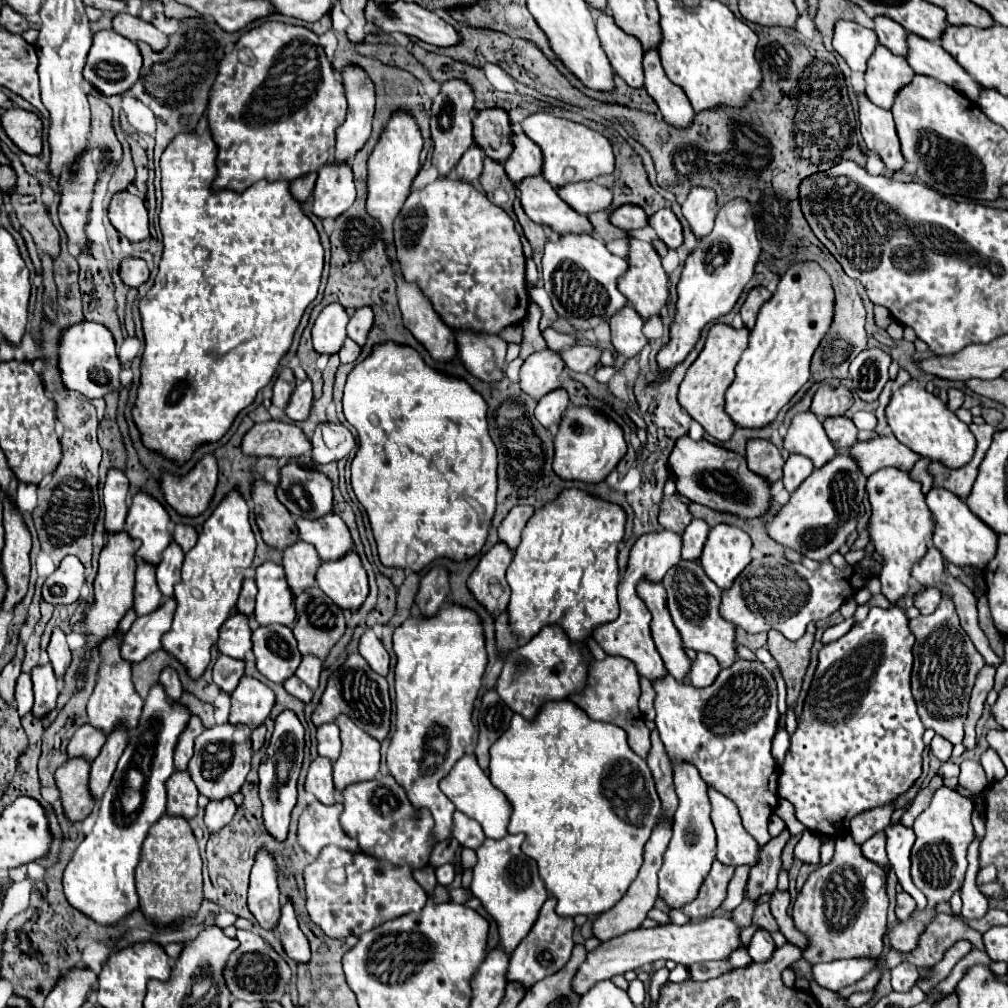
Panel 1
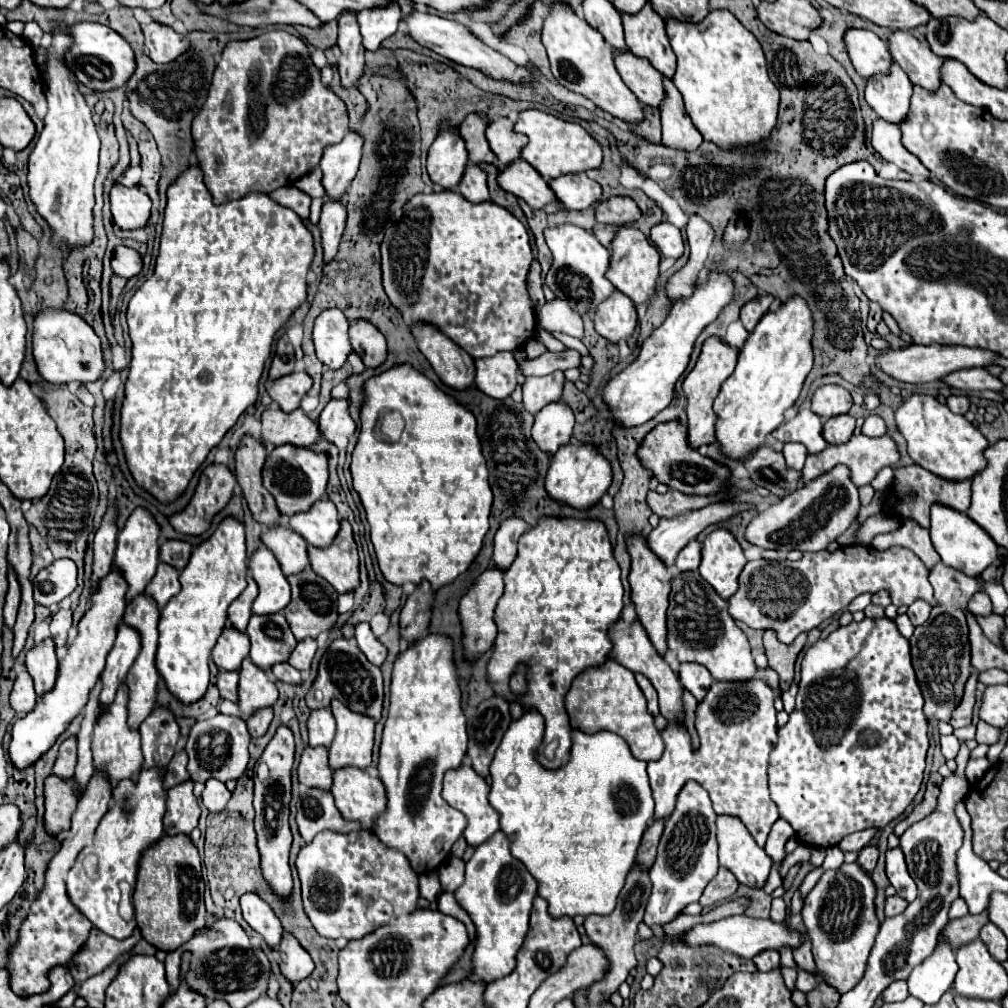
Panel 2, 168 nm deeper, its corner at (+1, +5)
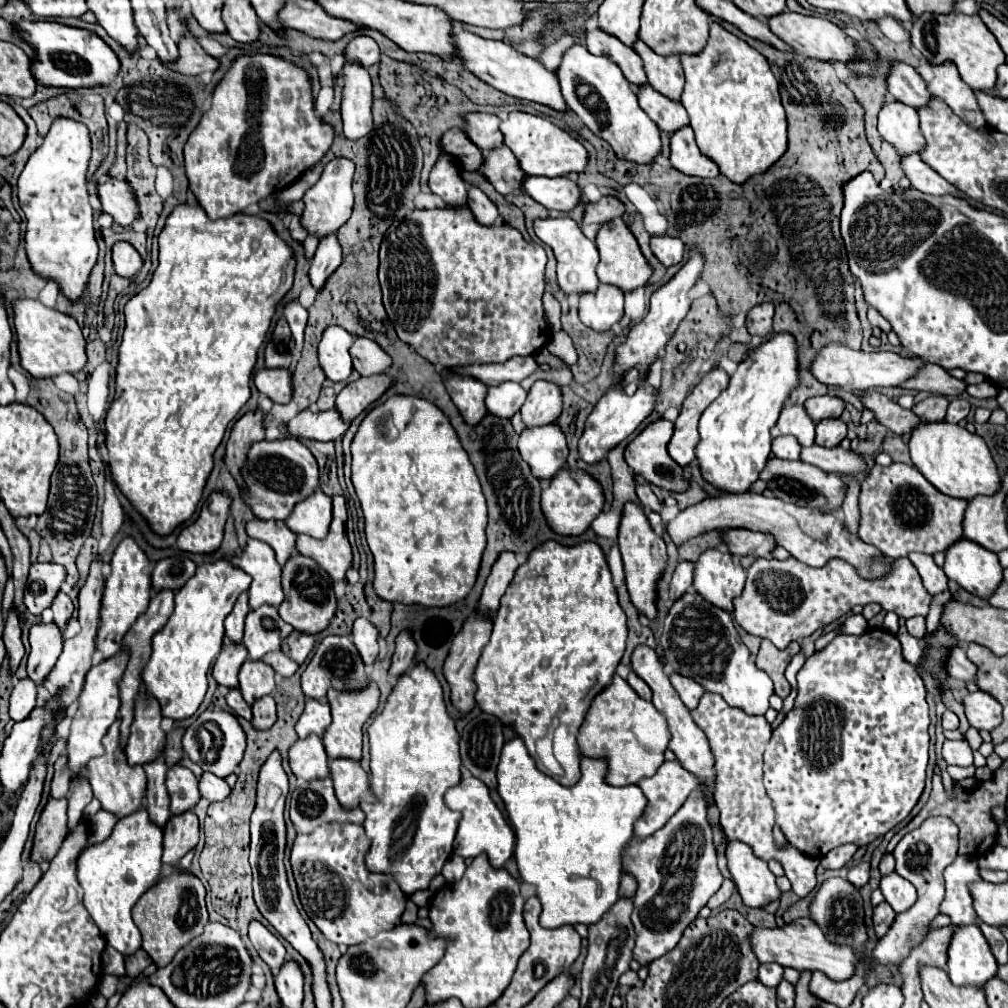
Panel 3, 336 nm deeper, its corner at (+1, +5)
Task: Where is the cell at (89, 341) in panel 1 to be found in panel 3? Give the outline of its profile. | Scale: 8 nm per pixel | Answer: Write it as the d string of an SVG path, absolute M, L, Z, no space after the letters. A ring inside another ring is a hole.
M34 299L14 303L14 325L18 333L20 363L32 377L56 377L60 373L78 373L86 367L86 339L74 317L50 309Z

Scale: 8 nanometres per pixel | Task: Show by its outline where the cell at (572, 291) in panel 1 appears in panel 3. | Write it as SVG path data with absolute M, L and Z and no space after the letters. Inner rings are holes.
M560 217L560 219L536 219L534 221L534 231L544 241L546 245L552 247L556 261L558 261L558 285L560 289L570 297L570 295L582 295L582 293L594 293L600 285L598 275L596 275L596 265L598 265L598 247L594 241L590 241L578 227L578 223L570 217Z

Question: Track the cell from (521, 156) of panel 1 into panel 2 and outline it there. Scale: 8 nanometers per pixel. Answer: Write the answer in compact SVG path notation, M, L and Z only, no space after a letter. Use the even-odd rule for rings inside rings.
M508 117L494 119L486 127L486 139L498 159L498 165L508 165L510 161L518 159L526 143L526 137L522 133L514 133L512 127L514 123Z

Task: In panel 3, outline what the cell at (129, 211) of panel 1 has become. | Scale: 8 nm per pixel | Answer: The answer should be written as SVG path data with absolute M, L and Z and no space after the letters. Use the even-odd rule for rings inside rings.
M110 179L106 183L100 183L98 197L104 213L112 215L118 225L126 227L138 217L138 201L126 181Z

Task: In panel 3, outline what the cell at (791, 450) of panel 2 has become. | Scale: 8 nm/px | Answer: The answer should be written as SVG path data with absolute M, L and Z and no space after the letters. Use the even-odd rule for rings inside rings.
M784 435L784 437L776 437L772 441L772 453L778 459L800 459L800 451L802 451L802 447L798 445L796 437Z

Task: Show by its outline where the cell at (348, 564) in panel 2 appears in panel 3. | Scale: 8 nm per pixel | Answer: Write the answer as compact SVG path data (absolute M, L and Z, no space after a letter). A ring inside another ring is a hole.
M336 495L332 497L334 501L334 519L330 525L330 533L326 539L314 539L306 535L298 535L296 549L314 559L322 569L334 579L334 581L344 581L346 571L352 567L352 549L350 541L346 537L344 525L346 525L346 503L344 497Z

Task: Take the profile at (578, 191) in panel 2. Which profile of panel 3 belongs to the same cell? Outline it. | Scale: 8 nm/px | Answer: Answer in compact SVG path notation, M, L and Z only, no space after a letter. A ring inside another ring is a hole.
M526 177L524 193L546 209L572 211L580 203L580 187L568 177Z

